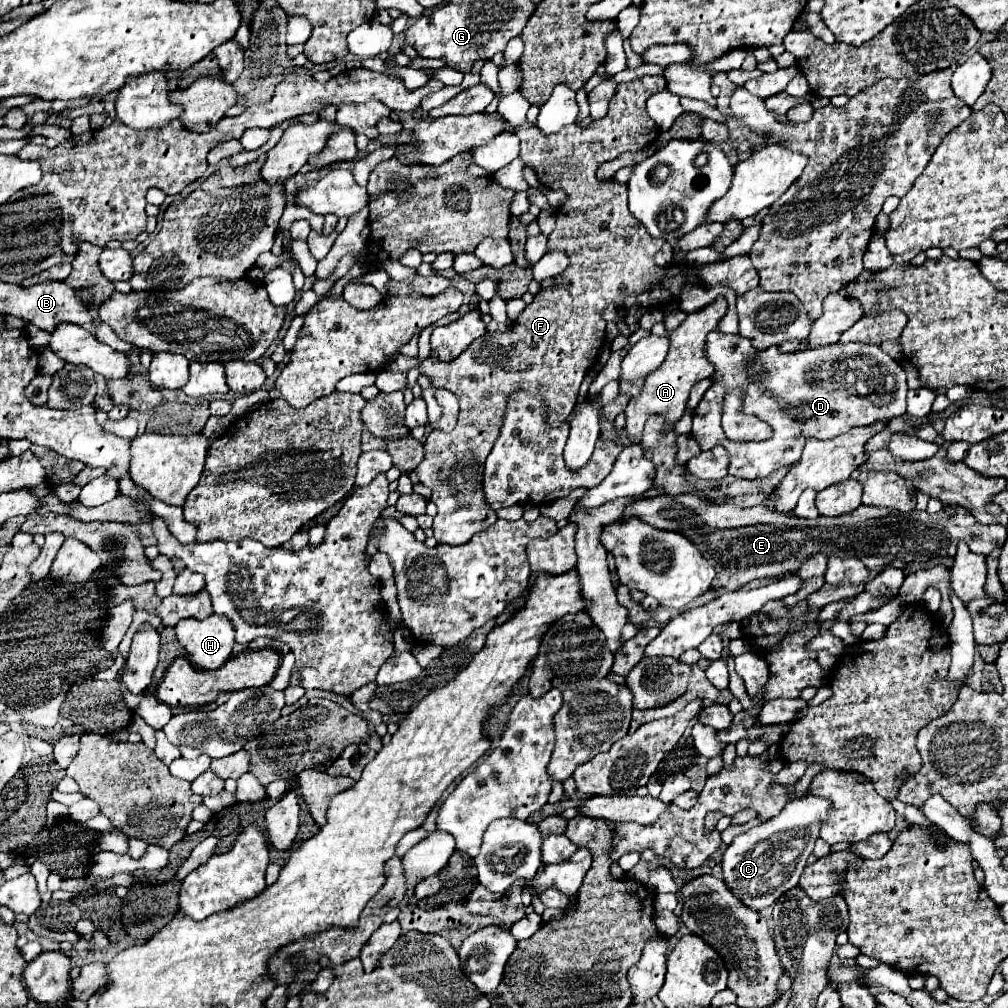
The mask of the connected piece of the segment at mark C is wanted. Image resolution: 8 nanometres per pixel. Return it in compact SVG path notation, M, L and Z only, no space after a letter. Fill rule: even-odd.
M821 797L789 801L779 815L733 839L733 843L723 853L721 869L723 881L729 885L731 893L743 901L743 905L763 911L765 907L771 907L785 891L797 887L807 857L811 855L815 839L819 837L819 819L827 817L829 805L831 803Z

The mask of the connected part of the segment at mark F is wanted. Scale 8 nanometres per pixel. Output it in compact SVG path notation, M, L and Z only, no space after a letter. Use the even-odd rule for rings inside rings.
M641 77L629 83L621 83L617 87L617 93L609 101L607 117L593 121L589 127L569 125L561 133L555 133L555 135L541 135L541 131L531 123L515 129L515 135L521 139L521 159L537 173L539 181L547 189L561 189L567 193L567 201L555 211L557 221L555 221L555 229L549 235L547 251L567 253L569 267L563 273L553 277L555 285L541 289L535 295L535 299L519 313L517 321L513 321L511 331L485 333L483 337L473 341L453 361L425 359L423 363L417 363L417 359L407 359L403 355L397 355L389 363L389 369L399 373L405 373L413 365L419 365L421 373L427 375L435 387L453 391L461 405L457 425L451 433L435 433L433 429L427 435L423 443L425 457L415 469L415 473L419 475L419 481L433 491L431 501L437 505L437 515L433 517L433 531L435 531L437 543L463 545L475 533L485 531L489 525L497 521L497 513L487 505L483 497L483 461L487 459L495 439L499 437L499 425L503 425L503 409L507 407L505 405L507 397L511 397L511 393L533 393L547 405L549 427L565 423L577 401L579 385L603 347L603 333L607 325L607 321L603 319L603 311L609 305L617 309L629 309L629 307L653 309L653 307L663 307L677 301L685 285L697 285L703 289L709 289L715 285L727 285L727 287L735 287L737 295L743 295L749 289L755 289L759 285L759 275L755 267L751 265L749 255L739 255L733 259L723 259L723 261L705 263L705 265L689 265L689 263L667 265L667 267L655 265L653 257L661 249L663 239L653 239L647 233L647 229L629 213L627 185L617 183L615 179L601 181L595 175L597 167L602 163L617 158L625 151L642 150L657 139L659 127L647 115L645 101L653 93L659 93L663 87L665 87L663 77Z

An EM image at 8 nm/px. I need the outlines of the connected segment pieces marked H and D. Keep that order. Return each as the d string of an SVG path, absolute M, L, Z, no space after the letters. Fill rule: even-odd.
M217 613L203 621L183 619L175 625L175 633L187 649L189 661L199 669L219 669L231 657L235 645L235 627Z
M711 331L705 341L705 355L707 361L715 363L715 373L711 375L713 385L703 395L701 403L693 411L693 437L699 443L701 451L713 449L715 445L721 445L729 453L729 475L741 477L741 479L761 479L771 475L773 471L781 467L789 467L795 461L799 461L805 439L817 437L817 439L831 439L839 433L845 433L851 427L859 425L871 425L875 421L893 419L899 415L905 415L907 403L907 381L903 367L891 359L887 353L879 349L879 345L863 345L863 343L835 343L825 345L817 349L805 349L795 353L779 353L777 347L771 349L753 349L753 345L739 337L739 335L727 335L719 331ZM743 389L745 393L745 413L753 413L765 423L773 427L773 437L763 443L747 443L747 441L731 441L725 437L721 429L721 415L723 415L723 397L729 391Z

